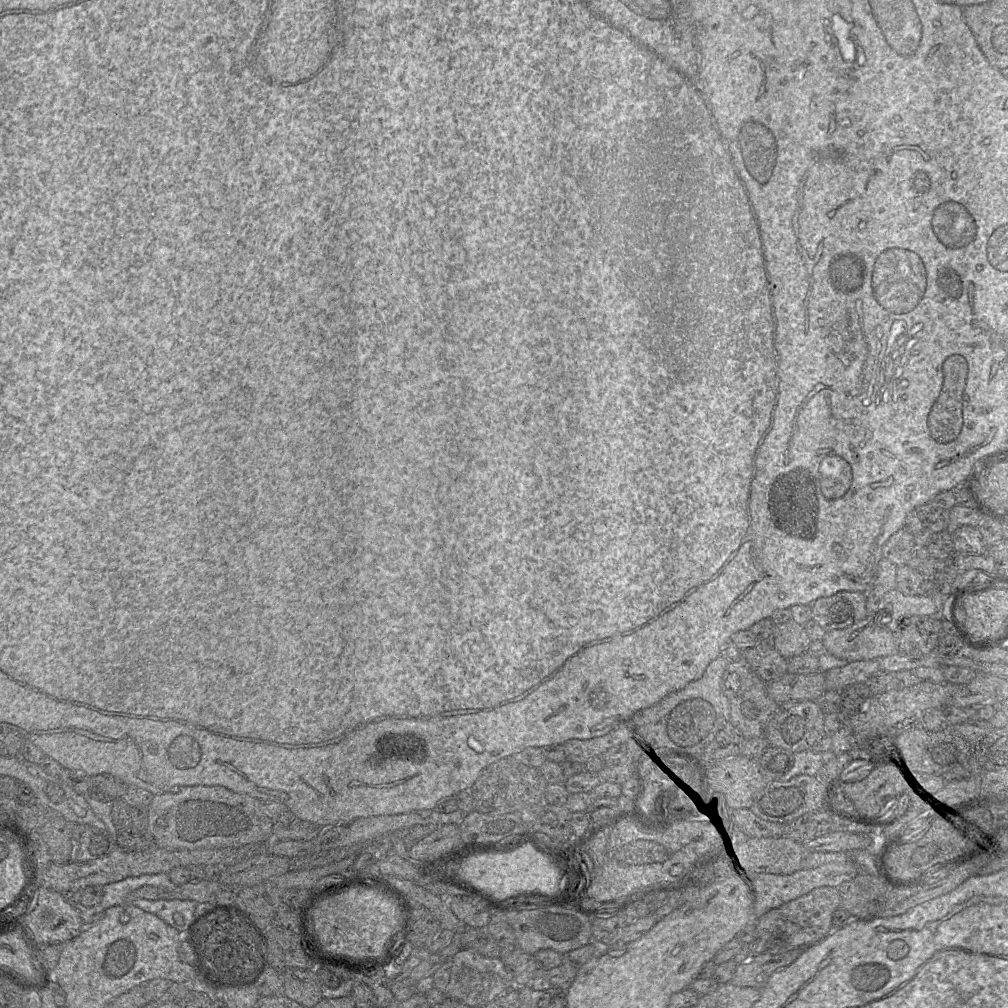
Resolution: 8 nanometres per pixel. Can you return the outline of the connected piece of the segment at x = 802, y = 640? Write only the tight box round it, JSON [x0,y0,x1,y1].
[770,619,811,659]

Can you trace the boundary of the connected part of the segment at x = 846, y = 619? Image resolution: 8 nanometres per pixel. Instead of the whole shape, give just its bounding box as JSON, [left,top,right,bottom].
[811,591,868,632]

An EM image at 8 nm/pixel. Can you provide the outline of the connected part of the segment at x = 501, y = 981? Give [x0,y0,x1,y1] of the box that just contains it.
[445,948,512,1007]

